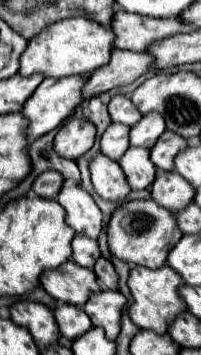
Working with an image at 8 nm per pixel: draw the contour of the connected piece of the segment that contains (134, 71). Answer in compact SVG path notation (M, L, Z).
M114 50L112 58L106 66L94 70L88 76L84 86L84 100L98 96L116 86L132 84L138 76L146 74L154 64L154 58L148 52L132 52L132 50Z

